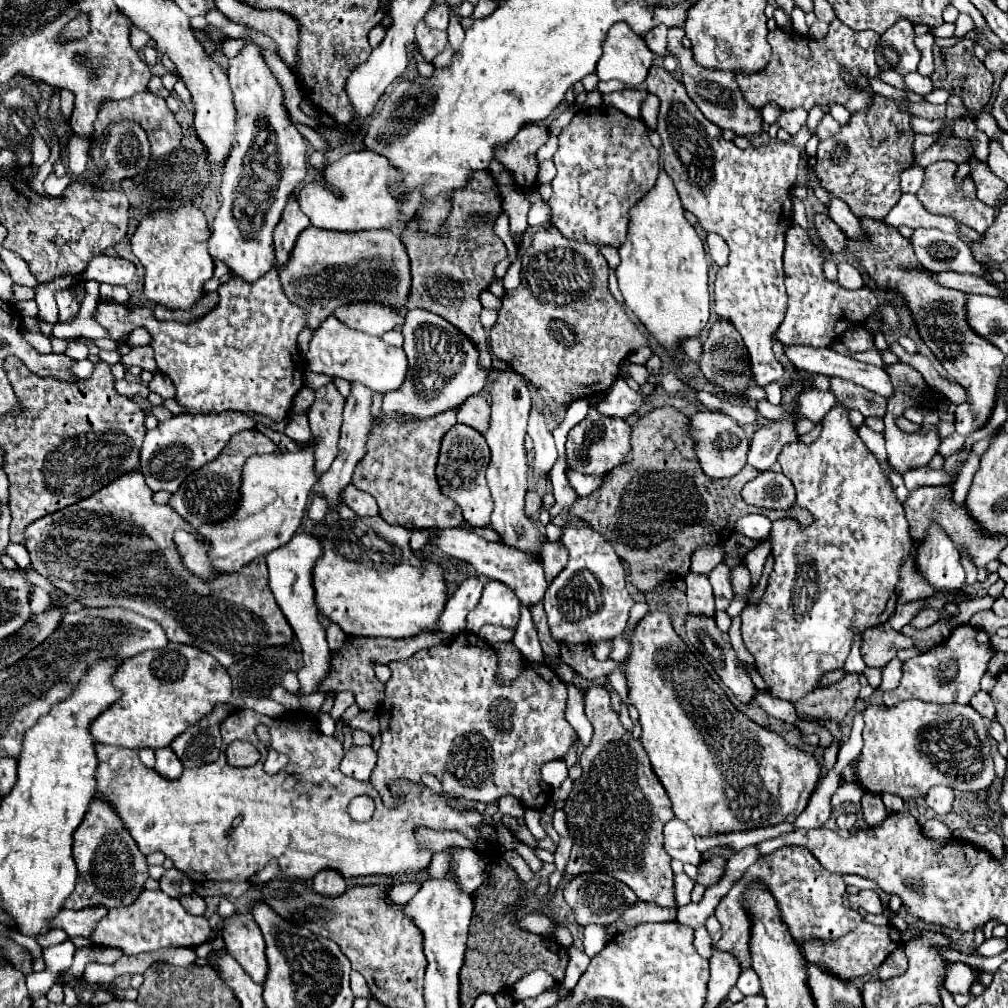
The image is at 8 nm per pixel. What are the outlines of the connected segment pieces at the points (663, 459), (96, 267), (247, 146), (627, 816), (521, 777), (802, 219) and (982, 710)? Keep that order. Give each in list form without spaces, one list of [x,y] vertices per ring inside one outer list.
[[[661,406],[653,408],[649,414],[641,416],[635,426],[633,426],[631,436],[631,446],[633,451],[633,460],[629,464],[613,468],[601,484],[597,492],[593,492],[587,498],[579,498],[571,508],[569,516],[585,522],[589,528],[605,536],[609,544],[613,544],[617,556],[627,562],[627,582],[637,586],[639,590],[651,590],[653,586],[677,578],[685,578],[689,570],[689,558],[691,552],[697,546],[703,544],[719,544],[727,540],[733,534],[733,524],[745,516],[745,514],[765,514],[771,522],[784,518],[795,518],[801,526],[811,526],[815,520],[809,511],[799,506],[794,506],[788,510],[767,510],[767,508],[757,508],[745,504],[741,498],[741,490],[747,480],[753,480],[759,472],[745,464],[743,470],[731,478],[709,478],[695,456],[693,450],[693,440],[689,438],[689,420],[685,414],[675,410],[673,406]]]
[[[105,254],[95,256],[85,272],[81,272],[81,280],[97,280],[107,284],[127,286],[135,278],[135,264],[125,258],[109,258]]]
[[[247,44],[229,60],[227,72],[237,108],[237,134],[223,166],[223,204],[213,222],[209,254],[215,260],[223,260],[233,274],[253,282],[275,264],[273,230],[281,220],[289,196],[305,180],[307,142],[291,122],[283,88],[257,46]]]
[[[591,686],[585,696],[585,714],[595,734],[579,758],[583,776],[565,802],[567,826],[573,838],[569,864],[561,884],[569,876],[605,872],[627,884],[639,900],[665,908],[677,908],[671,856],[663,848],[663,826],[673,820],[669,796],[649,764],[641,740],[623,728],[619,714],[611,708],[611,694],[605,686]]]
[[[461,632],[447,646],[437,646],[437,648],[429,648],[429,650],[417,652],[415,656],[411,656],[405,662],[389,662],[389,668],[391,668],[391,678],[385,684],[385,700],[381,702],[381,706],[377,710],[379,722],[381,722],[381,738],[383,738],[383,744],[381,744],[379,752],[377,752],[379,754],[379,760],[377,760],[377,766],[375,766],[373,774],[371,774],[371,780],[373,780],[375,788],[379,788],[379,792],[383,792],[385,790],[383,786],[389,780],[397,778],[397,776],[419,780],[421,774],[429,772],[429,774],[433,774],[443,784],[443,790],[449,796],[453,796],[453,798],[465,798],[465,800],[477,800],[477,802],[491,804],[491,802],[497,802],[499,798],[511,794],[511,796],[519,798],[527,808],[541,808],[541,798],[549,798],[549,788],[541,780],[541,766],[545,762],[551,762],[551,760],[557,760],[557,758],[565,756],[565,752],[569,750],[571,740],[573,740],[573,728],[565,720],[567,686],[565,686],[565,682],[559,680],[559,676],[553,670],[551,670],[551,678],[549,678],[549,674],[545,670],[547,668],[545,664],[527,664],[525,662],[521,674],[517,676],[517,680],[513,684],[499,684],[497,682],[497,654],[493,652],[493,648],[489,644],[481,642],[479,638],[471,636],[469,632]]]
[[[791,188],[789,190],[789,196],[791,196],[791,200],[793,200],[793,220],[801,226],[801,228],[809,228],[809,224],[807,224],[807,216],[805,216],[805,208],[803,208],[803,202],[795,196],[795,190]]]
[[[977,692],[973,698],[971,698],[971,702],[969,702],[983,718],[987,718],[987,720],[991,720],[993,716],[995,716],[995,706],[993,706],[993,700],[991,700],[991,696],[989,696],[989,692]]]

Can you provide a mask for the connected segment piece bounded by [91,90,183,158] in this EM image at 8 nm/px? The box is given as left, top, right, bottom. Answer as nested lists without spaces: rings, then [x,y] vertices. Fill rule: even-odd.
[[[149,90],[139,92],[137,96],[131,96],[129,100],[105,100],[101,104],[97,120],[93,124],[91,138],[99,140],[101,136],[105,136],[109,124],[125,122],[125,120],[133,120],[133,122],[141,124],[141,128],[145,128],[145,132],[149,136],[149,142],[151,142],[151,154],[153,154],[153,158],[163,158],[163,156],[171,154],[175,148],[179,148],[179,144],[181,144],[183,132],[181,132],[179,122],[175,120],[175,114],[167,108],[167,104],[165,104],[165,100],[161,96],[155,96]]]

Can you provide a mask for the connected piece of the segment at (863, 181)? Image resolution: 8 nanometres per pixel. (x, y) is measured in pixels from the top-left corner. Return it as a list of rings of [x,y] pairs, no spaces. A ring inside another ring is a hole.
[[[877,94],[869,112],[855,114],[855,118],[851,118],[851,124],[843,126],[837,136],[819,142],[815,172],[821,180],[821,186],[845,200],[857,218],[883,220],[899,202],[901,174],[915,162],[915,132],[911,130],[911,116],[945,118],[945,106],[935,106],[931,102],[909,102],[901,106]]]

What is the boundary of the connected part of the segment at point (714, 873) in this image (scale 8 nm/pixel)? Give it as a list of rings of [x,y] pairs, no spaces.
[[[713,856],[711,860],[703,862],[699,866],[699,880],[697,882],[703,884],[703,886],[717,884],[725,874],[725,864],[727,864],[727,860],[721,858],[721,856]]]

